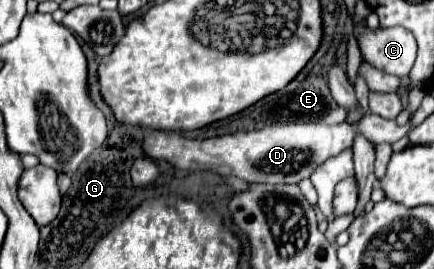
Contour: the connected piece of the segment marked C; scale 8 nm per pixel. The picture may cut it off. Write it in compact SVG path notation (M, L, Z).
M365 24L355 28L355 36L359 40L359 48L363 58L397 78L407 78L411 72L411 64L415 62L417 44L411 32L405 28L377 28L369 30Z

